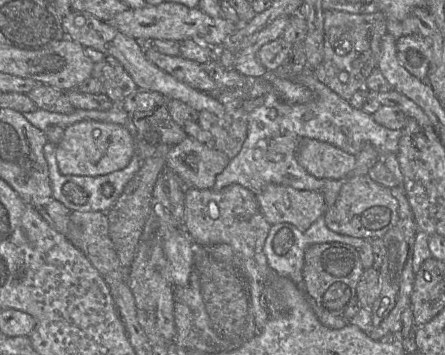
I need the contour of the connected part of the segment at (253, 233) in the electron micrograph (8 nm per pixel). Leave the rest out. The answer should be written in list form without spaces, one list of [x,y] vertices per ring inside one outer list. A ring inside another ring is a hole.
[[[231,184],[218,191],[185,187],[184,194],[183,228],[193,243],[202,246],[228,244],[241,259],[250,287],[256,333],[259,332],[269,319],[264,290],[273,270],[268,266],[263,250],[271,225],[264,218],[256,195],[239,184]]]

